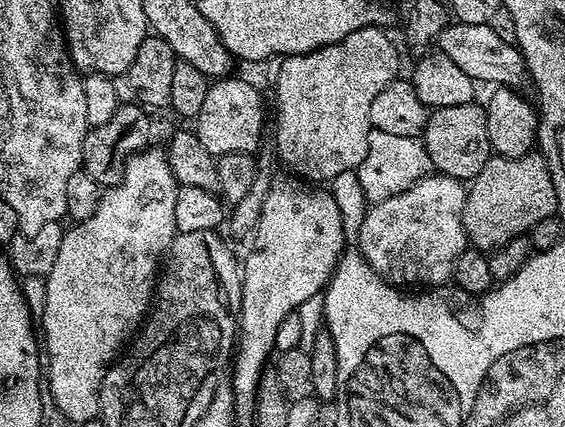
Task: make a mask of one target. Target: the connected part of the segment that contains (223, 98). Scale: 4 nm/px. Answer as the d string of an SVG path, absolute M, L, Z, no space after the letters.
M216 78L209 83L206 99L202 102L202 110L194 118L194 134L206 150L214 157L226 154L256 154L261 151L260 139L264 136L264 100L260 92L248 80L232 80L233 78Z

